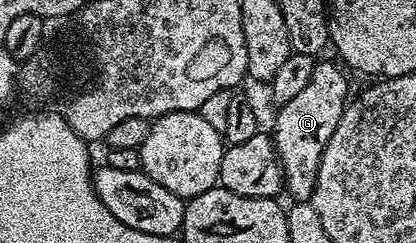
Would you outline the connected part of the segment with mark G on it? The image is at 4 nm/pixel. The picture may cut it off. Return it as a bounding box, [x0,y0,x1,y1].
[274,63,350,202]

